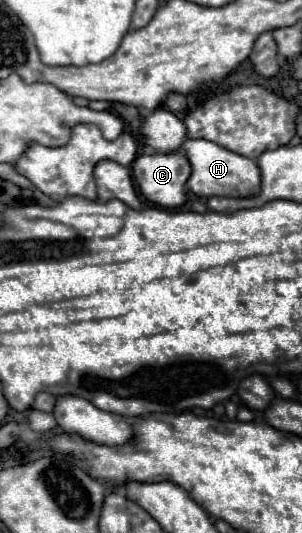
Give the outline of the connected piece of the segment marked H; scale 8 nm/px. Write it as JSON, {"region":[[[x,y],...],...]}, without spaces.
{"region":[[[186,139],[182,149],[192,165],[192,175],[186,181],[186,187],[198,197],[250,197],[260,189],[260,169],[252,159],[206,139]]]}

